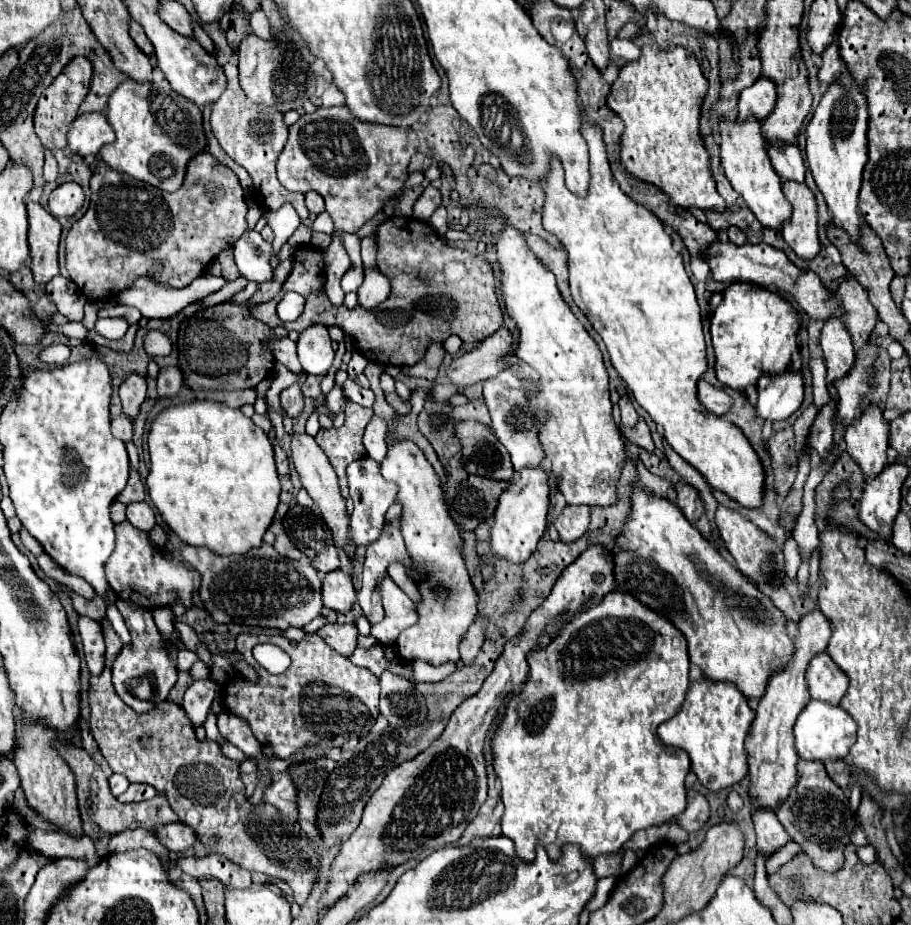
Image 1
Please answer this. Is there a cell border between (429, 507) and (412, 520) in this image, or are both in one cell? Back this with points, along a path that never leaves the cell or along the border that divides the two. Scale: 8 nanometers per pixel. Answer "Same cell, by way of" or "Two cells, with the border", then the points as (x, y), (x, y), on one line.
Same cell, by way of (422, 519)

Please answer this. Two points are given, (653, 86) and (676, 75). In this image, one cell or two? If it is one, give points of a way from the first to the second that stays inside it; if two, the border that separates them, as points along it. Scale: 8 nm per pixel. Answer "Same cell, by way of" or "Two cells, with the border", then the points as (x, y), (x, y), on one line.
Same cell, by way of (668, 96)

